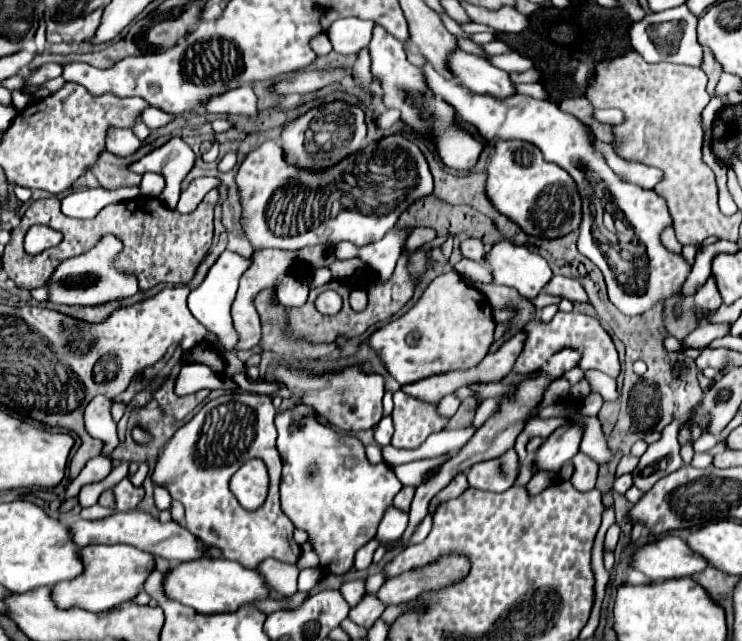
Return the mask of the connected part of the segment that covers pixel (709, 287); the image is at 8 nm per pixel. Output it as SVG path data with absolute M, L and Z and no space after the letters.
M710 278L710 280L704 284L704 288L700 288L700 290L696 292L696 296L694 296L696 322L698 322L698 324L702 322L702 310L712 312L712 310L720 308L720 304L722 304L722 298L720 298L720 294L718 294L718 288L714 286L714 278Z

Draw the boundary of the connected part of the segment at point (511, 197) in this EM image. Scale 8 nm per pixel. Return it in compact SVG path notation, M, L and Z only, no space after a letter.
M500 140L486 172L486 198L502 216L518 224L524 234L562 238L580 228L582 200L576 182L566 170L546 162L534 144L524 140Z

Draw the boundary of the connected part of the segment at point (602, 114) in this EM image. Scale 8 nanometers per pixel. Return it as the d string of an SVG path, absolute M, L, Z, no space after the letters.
M592 110L592 118L604 124L620 124L622 114L618 110Z

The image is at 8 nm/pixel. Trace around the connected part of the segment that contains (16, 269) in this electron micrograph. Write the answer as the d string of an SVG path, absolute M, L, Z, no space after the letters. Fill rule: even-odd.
M218 186L218 202L208 204L200 202L198 208L190 214L180 214L176 210L170 210L168 206L162 206L162 200L158 198L144 198L138 196L134 200L126 202L116 202L106 206L98 216L92 220L78 220L78 218L68 218L60 212L60 202L56 196L50 198L40 198L34 200L26 214L22 216L22 222L12 230L12 238L6 244L4 256L2 256L2 268L16 282L16 286L22 286L26 290L46 286L50 276L54 274L56 266L72 256L80 256L88 252L102 236L114 234L118 240L122 240L124 248L118 252L116 264L118 270L126 274L134 274L138 278L139 291L147 291L160 283L188 282L206 252L210 250L214 234L214 208L220 206L226 196L228 196L228 186ZM32 224L44 224L44 226L54 226L64 238L58 246L42 250L40 254L26 254L24 250L24 236Z

